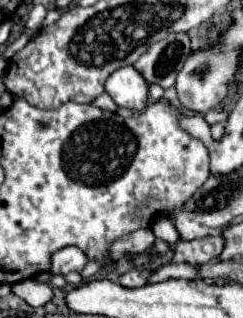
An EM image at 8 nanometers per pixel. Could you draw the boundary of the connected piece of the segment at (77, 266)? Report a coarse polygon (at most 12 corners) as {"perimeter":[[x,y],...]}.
{"perimeter":[[80,248],[52,254],[52,274],[80,272],[88,262]]}

